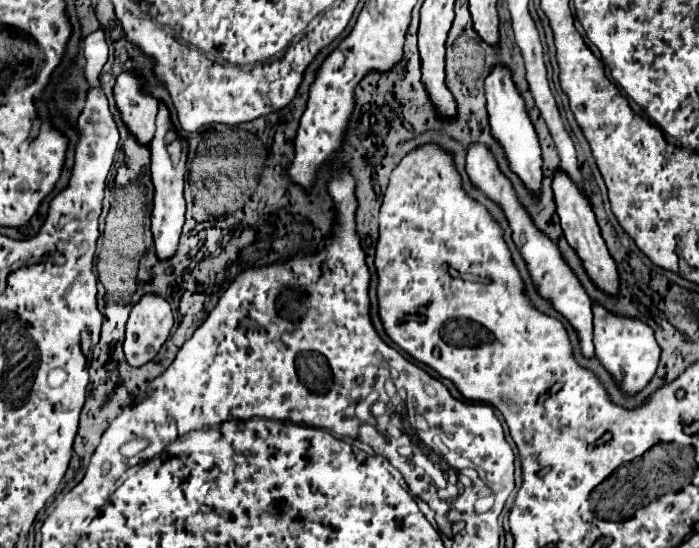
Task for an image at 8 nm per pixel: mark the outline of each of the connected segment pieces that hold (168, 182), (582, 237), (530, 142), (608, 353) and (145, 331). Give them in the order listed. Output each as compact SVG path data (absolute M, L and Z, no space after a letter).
M162 104L158 110L156 118L156 134L154 140L150 142L150 178L154 184L154 198L152 198L152 216L150 216L150 230L154 236L154 246L156 246L156 256L158 260L170 260L176 250L178 250L178 240L182 234L184 226L184 212L186 212L186 202L184 202L184 174L186 174L186 154L188 150L184 148L180 152L180 158L172 158L168 152L168 142L166 134L172 130L170 122L170 112Z
M556 172L554 182L552 182L552 190L554 190L554 200L558 206L558 216L560 216L560 226L564 230L564 236L568 240L568 244L576 250L576 254L582 260L582 266L586 270L586 274L590 276L590 280L594 282L596 288L600 288L604 294L608 296L616 296L618 294L618 270L616 264L600 236L600 228L596 224L594 212L592 212L592 204L586 196L582 196L582 192L576 188L576 184L564 174L564 172Z
M494 66L490 76L486 78L486 110L488 110L488 122L490 122L490 134L496 142L504 148L506 160L510 170L522 180L526 190L532 196L540 196L542 190L542 156L540 156L540 144L536 138L536 130L526 114L524 100L514 86L508 68Z
M598 304L592 306L592 312L594 312L596 358L608 370L608 374L614 378L614 382L618 384L622 394L626 394L626 396L640 394L648 386L648 382L654 378L658 360L660 360L660 346L656 344L650 326L638 318L614 316Z
M154 294L142 296L140 302L132 306L126 324L126 362L130 366L144 366L150 362L166 342L172 324L174 316L164 298Z

